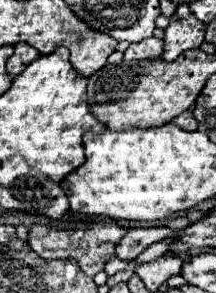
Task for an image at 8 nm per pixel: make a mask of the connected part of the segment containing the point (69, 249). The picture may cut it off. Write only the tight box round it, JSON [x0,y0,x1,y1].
[28,222,128,276]

